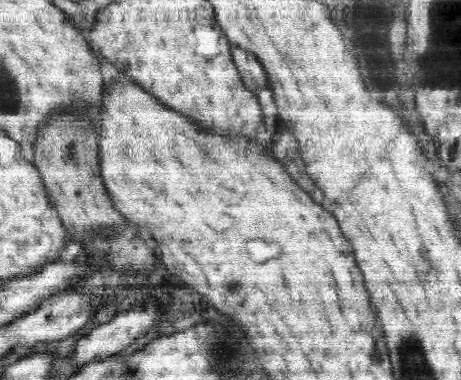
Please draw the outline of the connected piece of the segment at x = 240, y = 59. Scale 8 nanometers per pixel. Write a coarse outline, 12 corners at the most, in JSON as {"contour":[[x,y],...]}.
{"contour":[[234,46],[231,57],[251,93],[269,88],[255,54]]}

